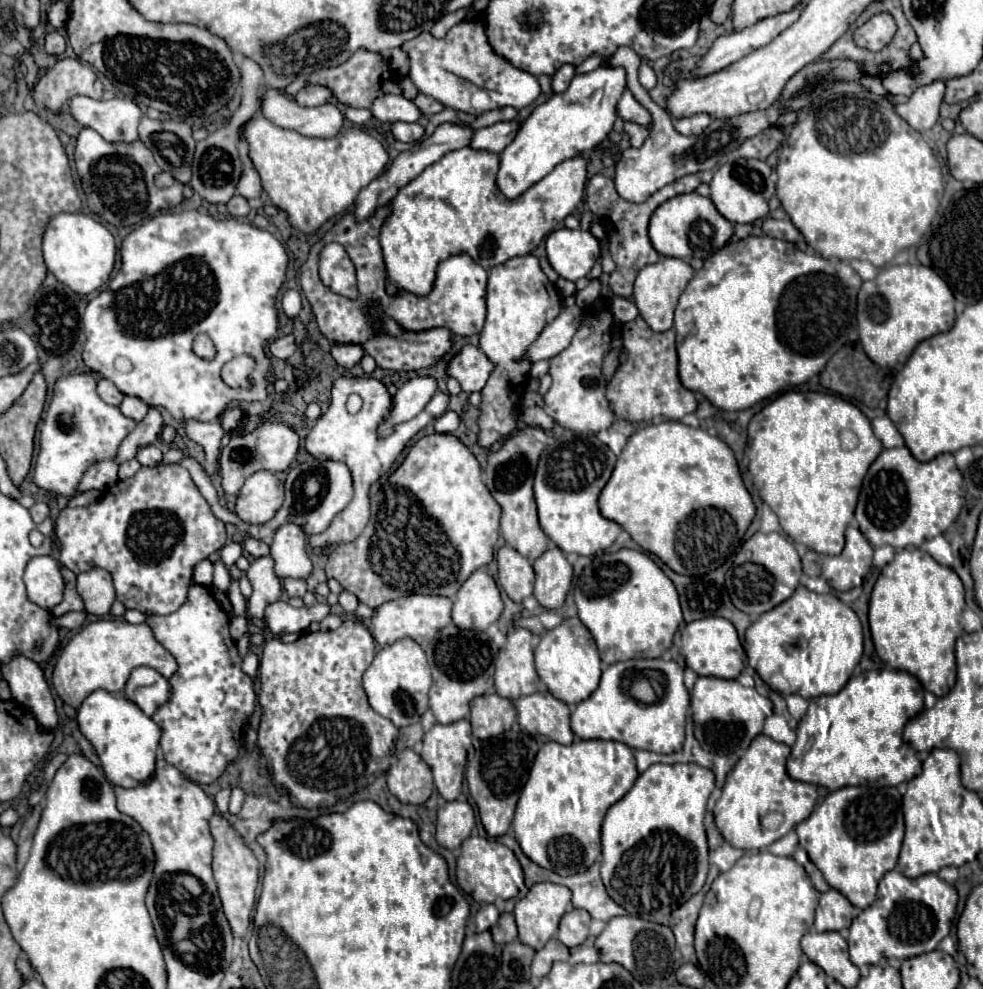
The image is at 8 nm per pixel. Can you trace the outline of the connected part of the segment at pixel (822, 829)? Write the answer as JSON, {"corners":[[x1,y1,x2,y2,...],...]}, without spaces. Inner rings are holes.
{"corners":[[845,786,831,792,821,808,797,824,799,844,807,850,811,862,823,872,827,884,857,906,867,908,875,902,877,882,883,872,893,870,903,842,903,812,901,794,897,788,877,786],[881,844,881,846,879,846],[881,848,879,852,871,852]]}

